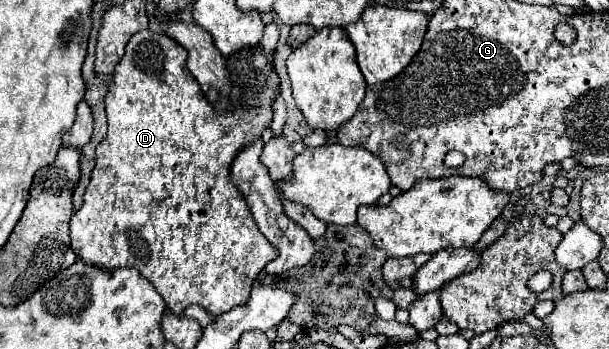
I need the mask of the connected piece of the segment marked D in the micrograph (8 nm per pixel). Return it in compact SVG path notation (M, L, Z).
M145 29L127 43L105 99L109 119L107 137L97 145L95 169L83 195L85 203L73 215L69 235L75 255L87 265L107 271L135 267L151 281L177 317L193 303L217 317L235 305L245 305L257 275L279 255L257 229L239 189L229 181L233 157L245 143L253 143L265 125L271 123L271 101L279 89L279 77L259 47L227 57L233 79L231 99L241 105L233 105L233 111L221 115L205 99L199 83L187 71L185 59L187 51L165 33Z

